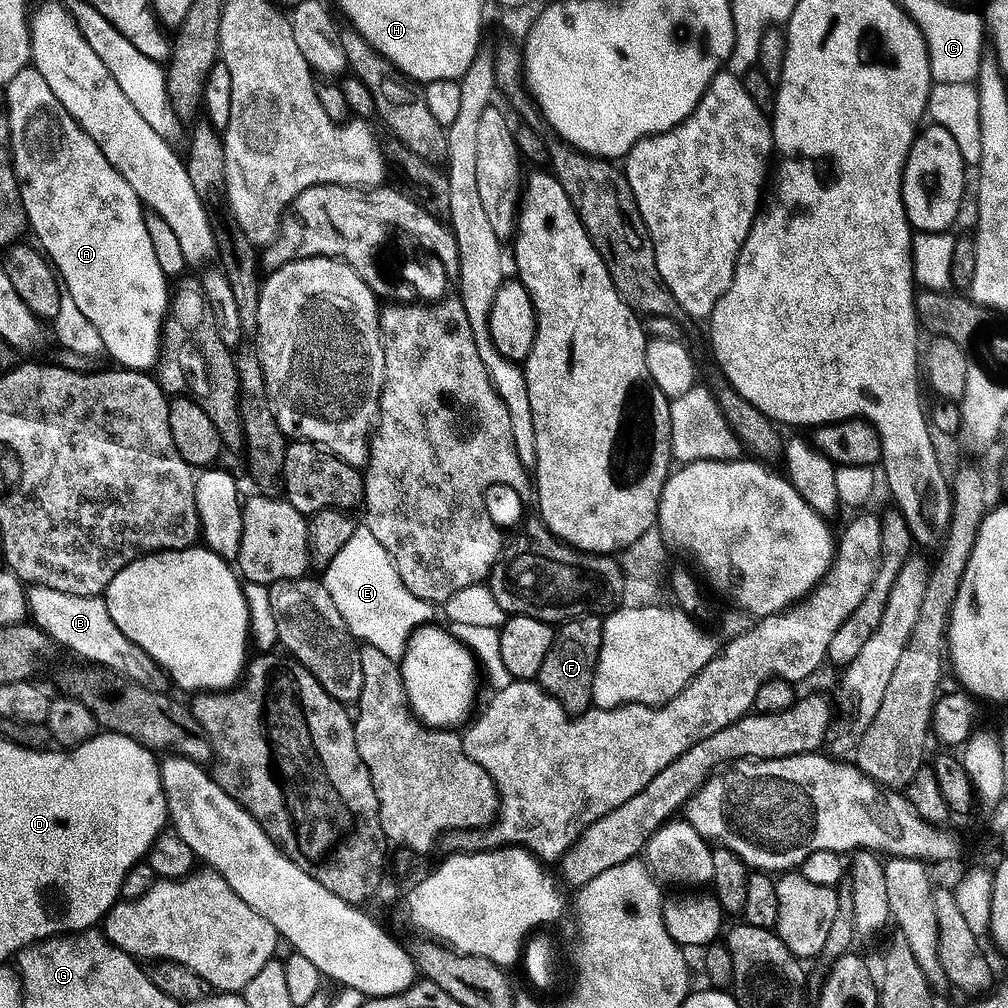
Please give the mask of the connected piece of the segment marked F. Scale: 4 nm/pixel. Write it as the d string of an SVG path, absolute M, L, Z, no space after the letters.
M583 616L559 625L554 646L550 646L546 662L542 662L538 683L574 718L593 707L596 667L600 661L603 645L604 620L598 616Z

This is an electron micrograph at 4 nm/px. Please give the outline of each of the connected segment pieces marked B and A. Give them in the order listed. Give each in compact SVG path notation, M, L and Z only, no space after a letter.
M39 586L33 587L27 595L28 611L35 627L47 632L55 643L57 640L74 655L89 660L92 663L89 665L99 666L109 673L117 672L118 675L125 676L125 681L141 686L155 685L155 680L162 676L156 663L134 642L130 642L130 638L126 638L118 626L114 626L107 599L100 596L71 596Z
M29 66L20 72L16 78L7 84L6 92L8 92L6 127L10 137L12 166L16 170L16 180L20 184L20 197L24 203L24 212L28 215L31 235L34 234L40 239L41 245L39 244L39 247L58 273L66 292L74 298L75 305L94 324L98 334L102 336L102 342L105 343L105 353L108 356L112 355L120 363L117 365L124 370L148 372L155 369L161 357L165 321L169 319L170 315L170 288L168 290L170 278L162 270L154 250L154 241L150 239L150 230L146 230L144 203L138 198L138 194L134 194L134 186L130 186L130 182L126 182L126 178L122 178L122 174L118 174L118 170L114 170L114 166L110 166L106 154L102 154L100 145L92 141L90 134L86 134L80 123L58 102L58 98L54 98L54 90L50 90L46 78L42 78L42 74L38 74L35 68Z

